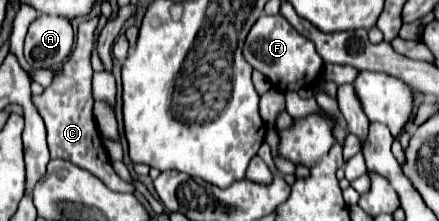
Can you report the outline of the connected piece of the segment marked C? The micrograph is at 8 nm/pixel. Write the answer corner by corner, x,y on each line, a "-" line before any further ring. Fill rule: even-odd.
96,17
88,19
88,21
82,21
78,25
76,41
74,41
74,47
72,47
72,53
70,53
68,61
62,65
60,73
54,75
52,83
44,89
44,93
32,97
32,101
34,101
34,105
38,107
38,113
44,119
52,159
66,159
66,161
90,171
112,191
134,193
134,187
130,183
126,183
124,179
120,179
116,175
116,171
112,169
110,159
108,159
108,151
102,145
102,137
98,133
98,127
96,127
96,121
94,121
94,115
92,115
94,99
92,99
92,65
90,65
90,57
92,57
92,51
94,51
94,31
96,31
96,27
98,27

